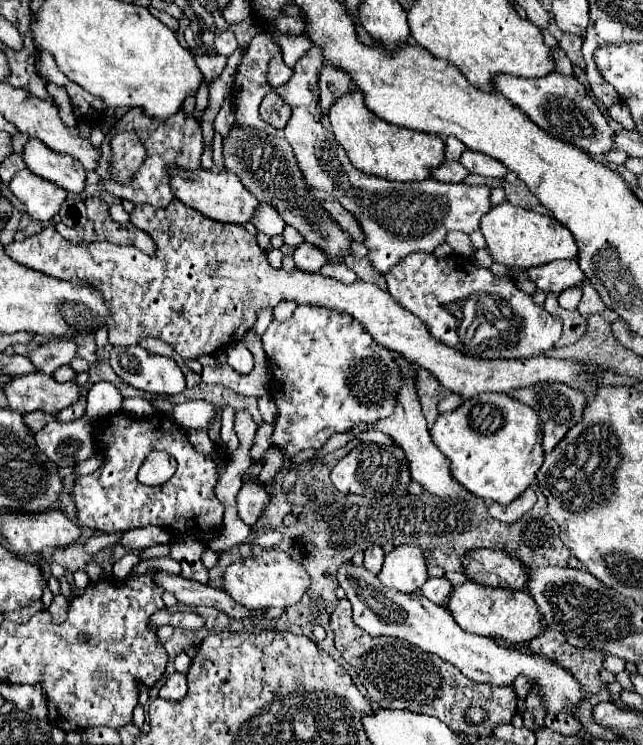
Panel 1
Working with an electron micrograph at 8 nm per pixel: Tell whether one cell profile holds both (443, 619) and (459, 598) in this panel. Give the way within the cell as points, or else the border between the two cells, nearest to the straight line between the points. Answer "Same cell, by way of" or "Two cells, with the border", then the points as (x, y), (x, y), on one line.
Two cells, with the border (445, 607), (451, 611), (451, 614), (453, 614), (463, 630), (471, 634), (493, 638)

